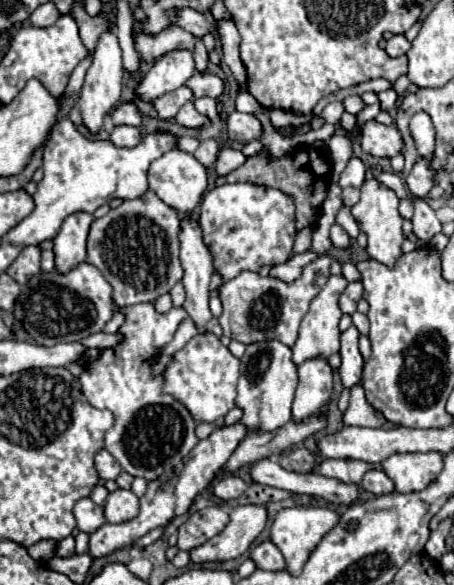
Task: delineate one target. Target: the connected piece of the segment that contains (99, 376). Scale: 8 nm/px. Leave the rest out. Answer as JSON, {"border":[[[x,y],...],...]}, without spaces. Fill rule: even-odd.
{"border":[[[133,304],[127,308],[121,308],[125,312],[125,324],[119,328],[121,334],[125,334],[125,340],[117,344],[115,348],[105,348],[95,362],[87,362],[83,374],[79,376],[81,392],[87,398],[87,402],[99,410],[111,410],[115,416],[113,428],[105,434],[105,450],[113,454],[113,458],[121,464],[125,472],[131,476],[141,476],[147,482],[155,480],[163,474],[163,470],[173,468],[181,462],[185,454],[199,442],[195,436],[195,420],[187,412],[183,404],[179,404],[173,396],[167,396],[161,392],[163,376],[153,378],[151,376],[151,364],[157,356],[157,350],[163,348],[173,340],[175,330],[185,320],[183,308],[171,308],[167,314],[157,314],[153,304]]]}

